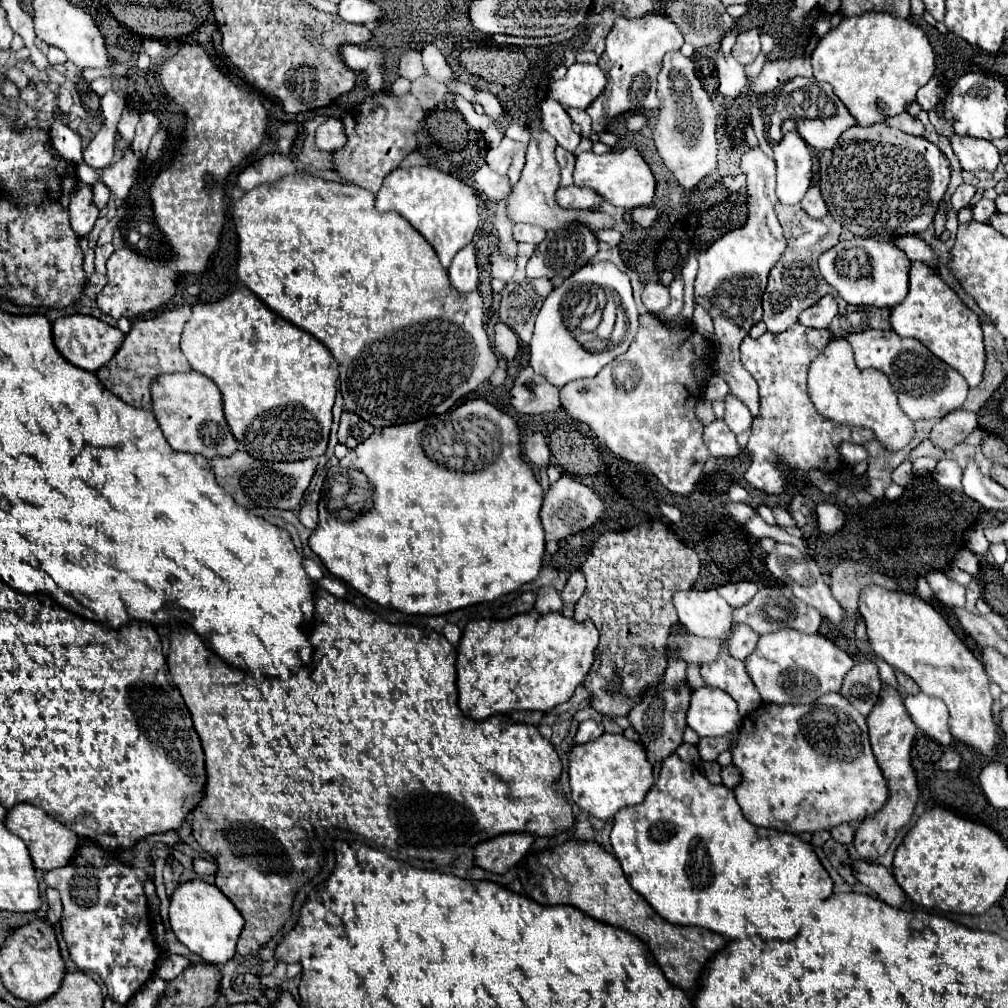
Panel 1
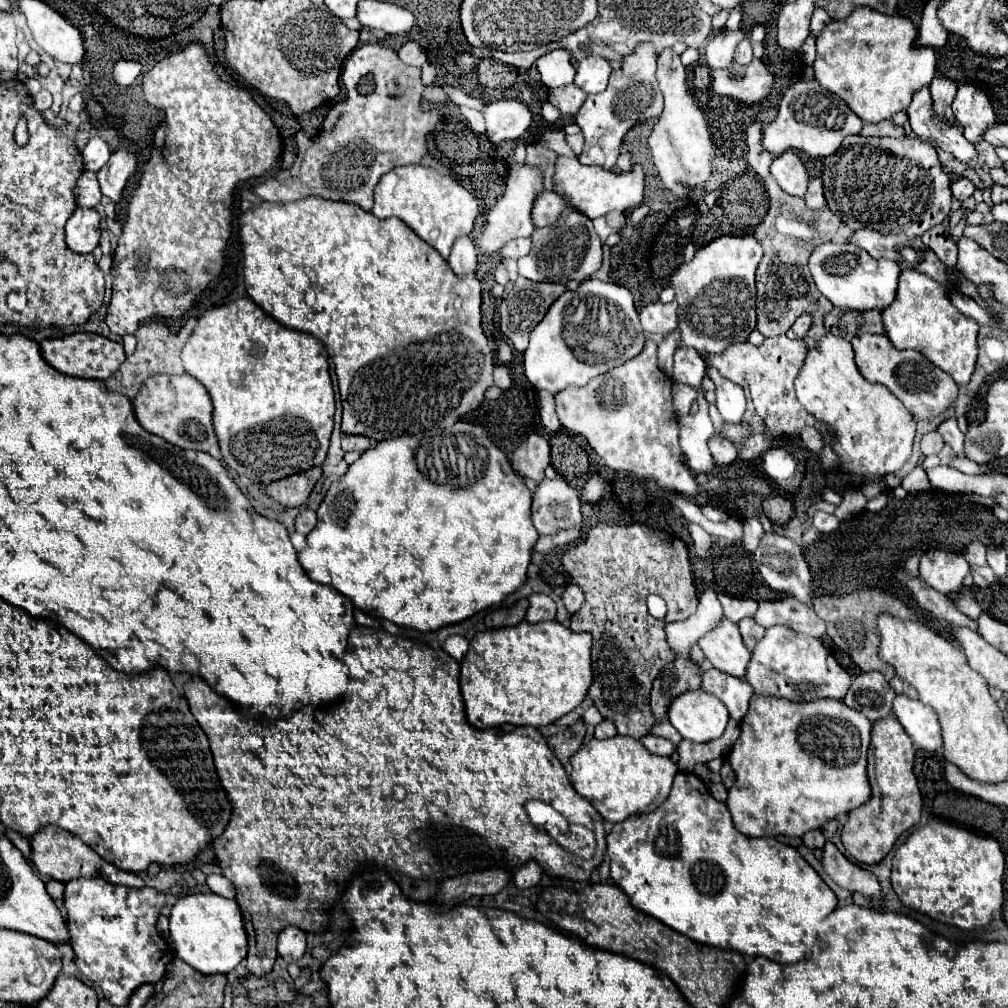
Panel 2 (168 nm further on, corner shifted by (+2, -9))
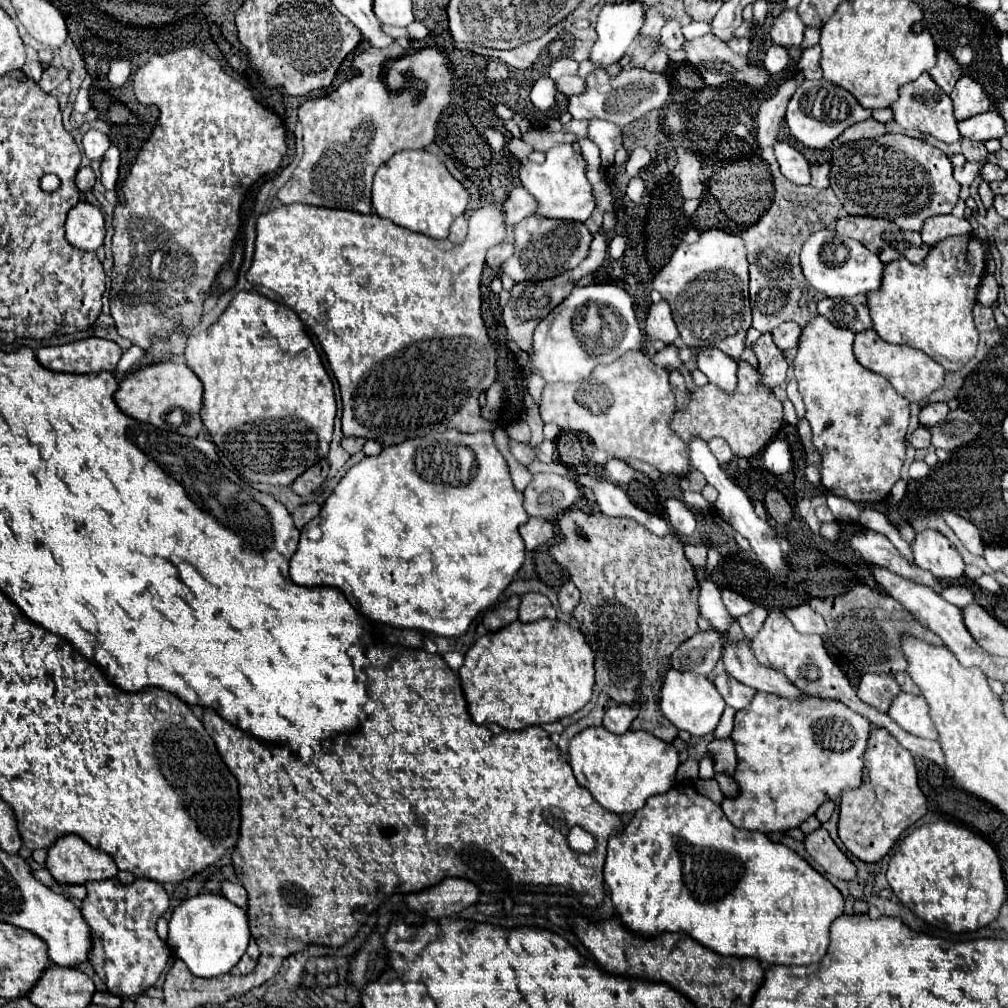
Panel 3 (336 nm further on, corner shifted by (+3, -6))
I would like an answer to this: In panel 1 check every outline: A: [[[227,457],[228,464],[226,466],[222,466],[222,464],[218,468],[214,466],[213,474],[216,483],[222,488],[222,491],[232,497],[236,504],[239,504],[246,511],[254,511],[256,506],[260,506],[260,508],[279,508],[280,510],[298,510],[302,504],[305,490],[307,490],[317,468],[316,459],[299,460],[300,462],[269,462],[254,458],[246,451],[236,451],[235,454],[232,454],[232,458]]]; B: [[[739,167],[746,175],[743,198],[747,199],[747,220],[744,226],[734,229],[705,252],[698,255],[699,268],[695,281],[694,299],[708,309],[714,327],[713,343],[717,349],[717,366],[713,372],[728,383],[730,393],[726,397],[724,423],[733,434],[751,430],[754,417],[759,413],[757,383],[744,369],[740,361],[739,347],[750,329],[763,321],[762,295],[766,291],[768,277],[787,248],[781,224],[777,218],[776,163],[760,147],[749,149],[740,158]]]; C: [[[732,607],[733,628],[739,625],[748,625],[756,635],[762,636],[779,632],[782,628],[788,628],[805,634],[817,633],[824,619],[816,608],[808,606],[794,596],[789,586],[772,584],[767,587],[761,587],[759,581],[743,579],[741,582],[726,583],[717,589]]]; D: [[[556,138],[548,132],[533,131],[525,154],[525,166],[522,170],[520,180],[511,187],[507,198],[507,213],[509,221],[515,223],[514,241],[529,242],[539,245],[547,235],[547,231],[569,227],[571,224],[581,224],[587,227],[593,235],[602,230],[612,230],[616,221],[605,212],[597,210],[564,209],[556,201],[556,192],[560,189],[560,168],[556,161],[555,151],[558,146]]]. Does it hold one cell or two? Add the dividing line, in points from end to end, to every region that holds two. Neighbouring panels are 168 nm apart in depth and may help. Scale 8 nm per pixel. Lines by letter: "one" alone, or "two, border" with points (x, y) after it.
A: one
B: two, border (730, 393), (749, 410), (753, 417)
C: two, border (761, 587), (745, 603), (737, 605), (733, 609)
D: two, border (515, 223), (530, 223), (541, 226), (546, 231)

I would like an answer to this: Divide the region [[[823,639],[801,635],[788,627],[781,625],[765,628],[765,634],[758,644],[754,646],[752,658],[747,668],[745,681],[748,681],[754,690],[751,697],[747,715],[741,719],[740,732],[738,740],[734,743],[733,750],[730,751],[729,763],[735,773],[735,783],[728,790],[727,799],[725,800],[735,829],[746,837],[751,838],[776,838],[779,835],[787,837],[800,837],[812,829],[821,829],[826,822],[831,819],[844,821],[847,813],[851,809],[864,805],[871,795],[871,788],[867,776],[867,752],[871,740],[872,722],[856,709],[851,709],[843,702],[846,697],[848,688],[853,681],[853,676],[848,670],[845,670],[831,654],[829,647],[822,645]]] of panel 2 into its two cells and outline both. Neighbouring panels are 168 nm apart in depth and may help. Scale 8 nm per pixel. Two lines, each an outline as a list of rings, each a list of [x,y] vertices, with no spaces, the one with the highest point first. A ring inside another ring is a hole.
[[[781,625],[765,628],[764,637],[754,646],[745,681],[750,683],[754,694],[782,697],[798,703],[822,698],[843,701],[854,677],[838,663],[829,647],[826,649],[822,642],[824,641],[821,638],[801,635]]]
[[[753,694],[747,715],[744,715],[740,722],[738,740],[734,743],[733,750],[730,751],[729,756],[727,756],[735,773],[735,783],[728,790],[725,805],[732,816],[735,829],[739,833],[744,834],[744,836],[751,838],[769,838],[771,836],[772,838],[776,838],[779,835],[802,838],[804,834],[812,829],[821,829],[831,819],[844,821],[851,809],[864,805],[871,795],[867,776],[867,752],[871,740],[872,727],[872,722],[863,713],[860,713],[856,709],[851,709],[846,703],[837,699],[822,698],[798,703],[782,697]]]

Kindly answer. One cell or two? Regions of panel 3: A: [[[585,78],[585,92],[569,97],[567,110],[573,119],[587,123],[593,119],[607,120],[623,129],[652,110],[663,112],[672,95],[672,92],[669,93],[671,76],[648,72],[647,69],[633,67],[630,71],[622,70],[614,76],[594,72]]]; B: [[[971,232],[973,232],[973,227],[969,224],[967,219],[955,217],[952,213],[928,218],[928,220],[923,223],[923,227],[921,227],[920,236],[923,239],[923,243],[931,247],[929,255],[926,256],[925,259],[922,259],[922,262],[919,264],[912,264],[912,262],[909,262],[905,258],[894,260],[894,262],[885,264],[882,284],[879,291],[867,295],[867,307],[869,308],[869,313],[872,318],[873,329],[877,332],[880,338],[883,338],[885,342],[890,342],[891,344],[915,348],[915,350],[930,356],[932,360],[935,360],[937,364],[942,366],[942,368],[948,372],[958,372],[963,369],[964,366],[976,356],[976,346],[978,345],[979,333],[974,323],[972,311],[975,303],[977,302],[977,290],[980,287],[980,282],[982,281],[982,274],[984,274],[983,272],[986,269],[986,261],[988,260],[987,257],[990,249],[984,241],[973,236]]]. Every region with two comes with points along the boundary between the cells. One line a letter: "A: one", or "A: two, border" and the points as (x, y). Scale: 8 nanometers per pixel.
A: one
B: two, border (971, 234), (957, 234), (938, 241), (931, 247)

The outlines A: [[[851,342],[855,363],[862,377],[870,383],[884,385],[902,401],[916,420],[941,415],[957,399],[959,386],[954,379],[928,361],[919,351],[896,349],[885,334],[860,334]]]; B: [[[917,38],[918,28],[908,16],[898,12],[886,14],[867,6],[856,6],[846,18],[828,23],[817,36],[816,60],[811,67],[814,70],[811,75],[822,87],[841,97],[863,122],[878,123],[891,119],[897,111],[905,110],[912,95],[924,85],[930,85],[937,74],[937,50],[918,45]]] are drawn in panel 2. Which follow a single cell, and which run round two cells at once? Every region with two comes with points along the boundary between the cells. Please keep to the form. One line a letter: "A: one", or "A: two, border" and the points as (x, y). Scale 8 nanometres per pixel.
A: one
B: one

